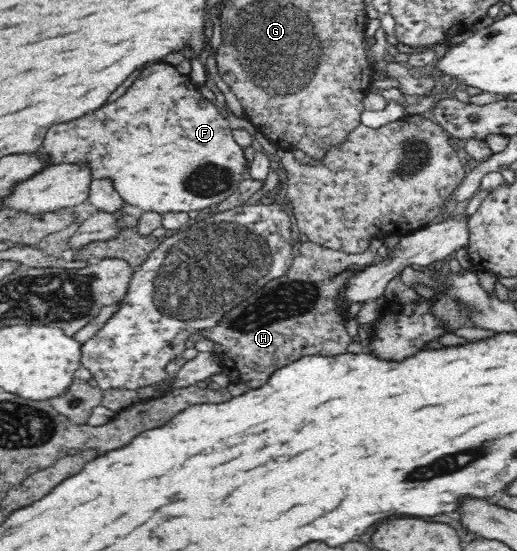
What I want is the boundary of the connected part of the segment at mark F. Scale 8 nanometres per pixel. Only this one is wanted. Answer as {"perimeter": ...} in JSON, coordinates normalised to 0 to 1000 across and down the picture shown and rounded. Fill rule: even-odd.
{"perimeter":[[[294,116],[267,134],[255,160],[228,181],[151,218],[101,229],[81,269],[97,283],[97,299],[166,299],[178,310],[178,325],[213,325],[240,367],[279,385],[366,387],[426,370],[482,319],[472,270],[456,261],[443,229],[427,194],[416,181],[397,180],[366,136],[348,134],[337,118]]]}

